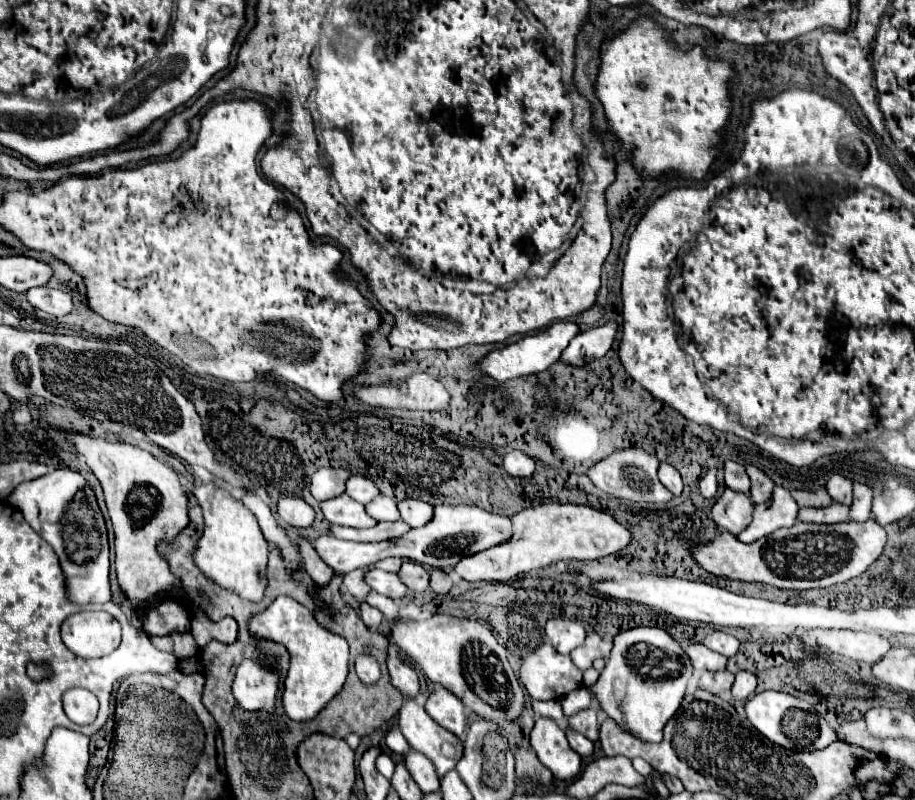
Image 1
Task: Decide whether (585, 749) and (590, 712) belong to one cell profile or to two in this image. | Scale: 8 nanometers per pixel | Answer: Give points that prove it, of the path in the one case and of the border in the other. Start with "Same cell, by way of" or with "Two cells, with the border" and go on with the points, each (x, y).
Two cells, with the border (566, 725), (580, 731), (587, 739), (594, 742)

